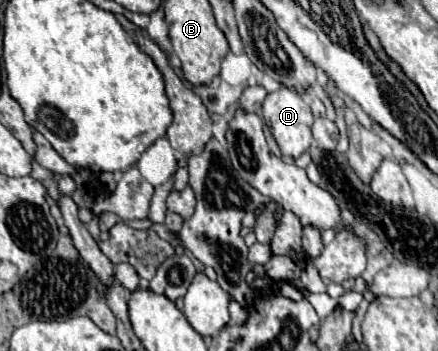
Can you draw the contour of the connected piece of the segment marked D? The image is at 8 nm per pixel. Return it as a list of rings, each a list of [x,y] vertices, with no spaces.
[[[281,87],[263,101],[263,119],[281,153],[297,159],[311,145],[313,115],[297,91]]]

